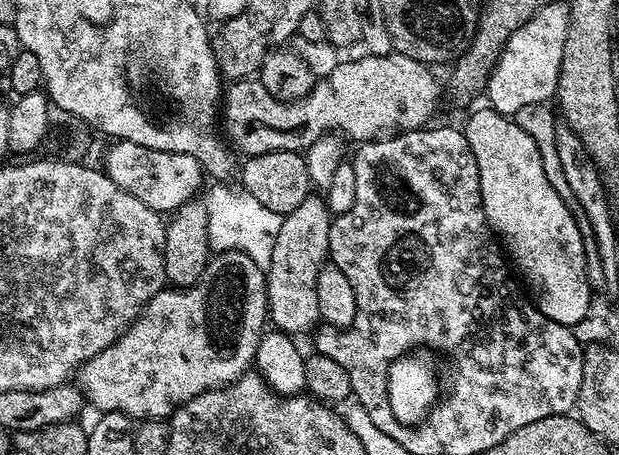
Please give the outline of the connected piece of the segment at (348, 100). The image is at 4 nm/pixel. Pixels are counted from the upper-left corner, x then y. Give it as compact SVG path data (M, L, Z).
M391 52L384 56L366 54L362 58L354 58L351 62L339 61L336 68L327 78L319 78L314 87L295 102L285 102L273 98L257 80L234 80L225 87L224 97L220 103L220 126L226 129L224 138L239 155L253 156L267 154L277 150L296 150L305 152L316 140L333 132L354 144L375 141L387 132L405 132L421 130L431 121L430 117L438 110L438 101L442 98L442 90L438 87L438 78L431 67L420 60L412 60L412 56L404 56Z

